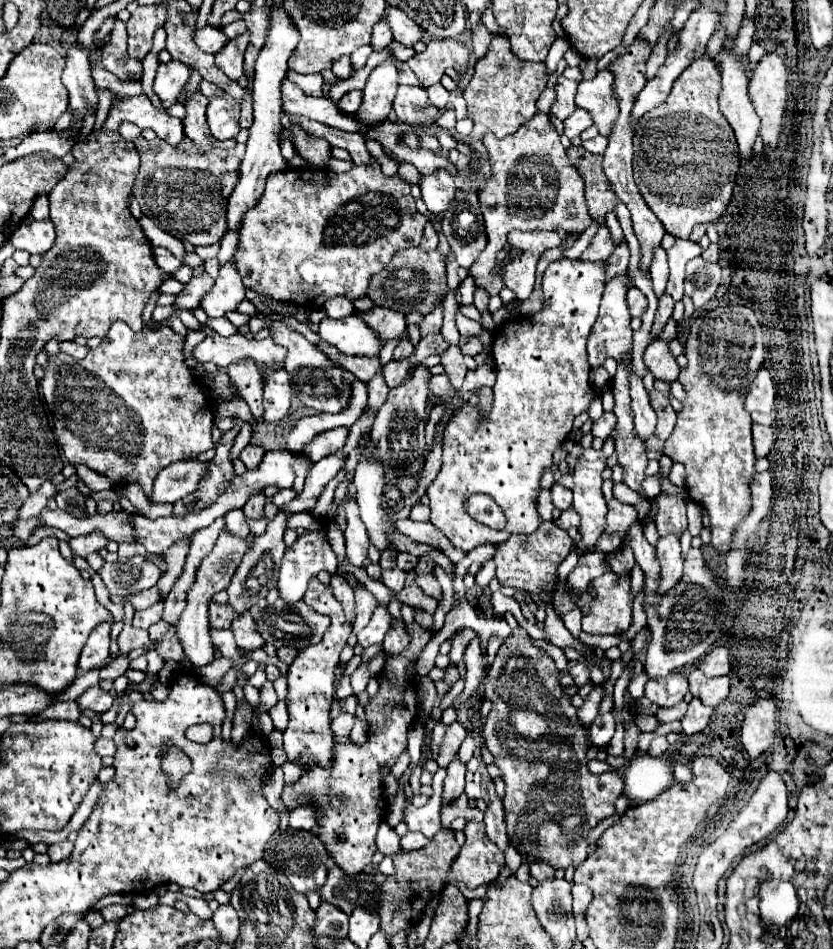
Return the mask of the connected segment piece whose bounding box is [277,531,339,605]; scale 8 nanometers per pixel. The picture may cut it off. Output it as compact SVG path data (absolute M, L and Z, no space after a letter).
M309 531L305 535L299 535L297 541L285 549L285 555L283 555L283 561L279 565L279 593L281 593L281 599L287 601L289 605L297 603L303 599L305 591L307 591L307 583L311 577L315 577L319 571L327 571L332 576L335 575L335 571L338 569L337 557L329 545L329 541L317 533L317 531Z

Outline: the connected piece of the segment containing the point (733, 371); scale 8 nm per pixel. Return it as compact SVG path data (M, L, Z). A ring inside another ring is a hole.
M719 307L691 321L691 329L685 343L685 355L689 359L689 365L679 373L679 383L685 389L685 399L681 411L677 413L677 425L665 441L663 453L671 461L677 461L685 467L687 491L691 499L701 503L709 513L711 545L717 553L725 555L729 551L737 523L751 509L749 481L755 473L755 455L751 443L751 415L743 409L743 401L751 381L755 379L755 373L761 369L761 363L765 359L763 329L749 307Z

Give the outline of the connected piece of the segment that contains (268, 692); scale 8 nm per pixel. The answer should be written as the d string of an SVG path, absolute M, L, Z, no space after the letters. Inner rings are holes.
M267 680L260 690L260 704L255 708L258 712L268 712L277 702L278 697L274 690L273 683Z

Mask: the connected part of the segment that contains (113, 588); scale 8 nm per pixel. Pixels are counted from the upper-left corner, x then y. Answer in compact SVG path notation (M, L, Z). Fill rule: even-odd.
M145 557L119 559L115 563L105 563L99 569L99 577L103 579L113 599L123 599L129 597L131 593L145 591L157 585L161 575L163 575L161 569L147 561Z

